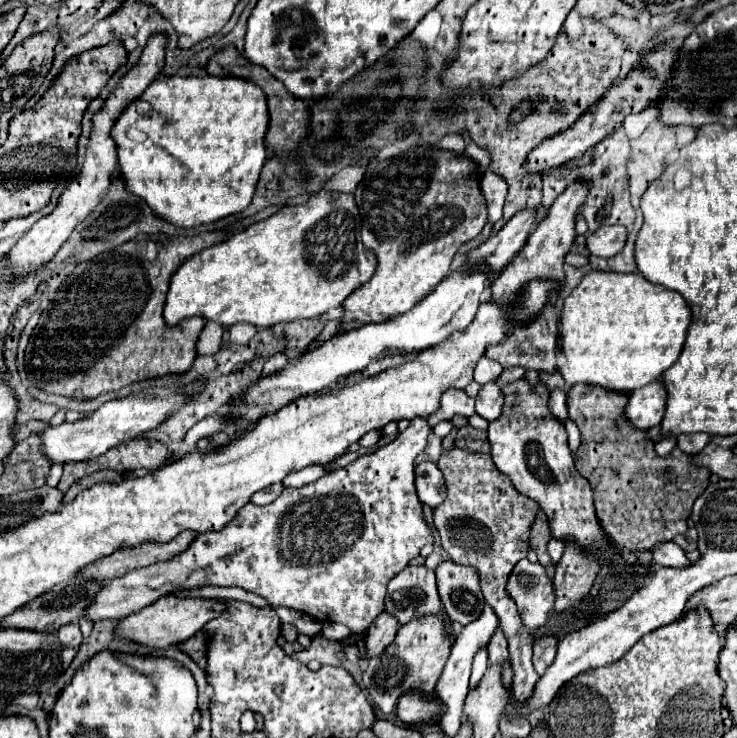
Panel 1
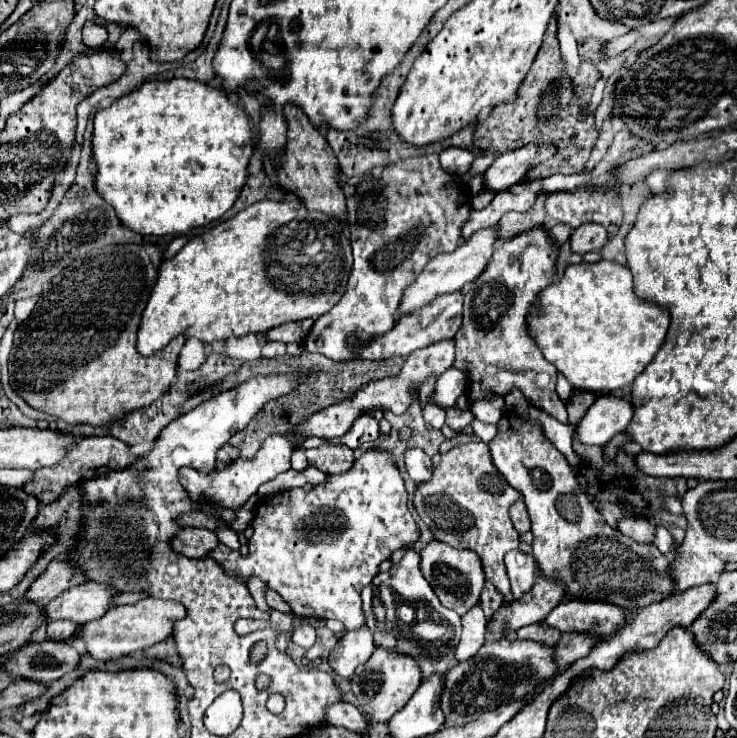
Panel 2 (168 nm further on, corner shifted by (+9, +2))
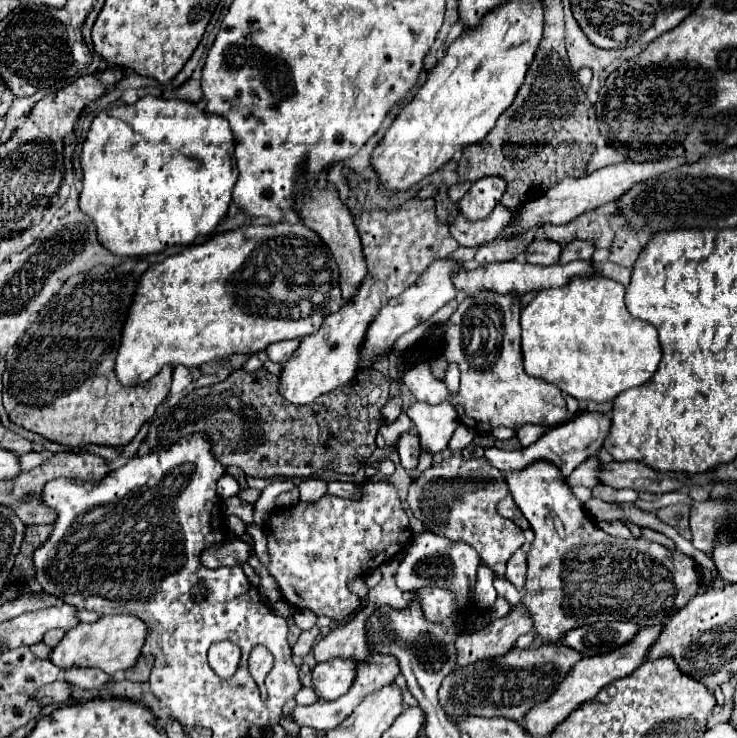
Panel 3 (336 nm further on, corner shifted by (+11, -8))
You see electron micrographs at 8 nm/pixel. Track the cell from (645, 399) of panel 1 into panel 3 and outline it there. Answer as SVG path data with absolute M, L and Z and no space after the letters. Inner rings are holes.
M581 412L573 420L569 420L565 424L559 424L557 428L549 428L545 432L545 436L541 440L537 440L535 444L531 444L529 448L509 452L509 450L501 450L497 446L489 446L489 448L485 448L487 450L485 458L489 460L491 466L495 466L503 472L521 470L527 464L545 458L545 460L553 462L563 472L563 476L569 476L583 460L587 460L589 456L595 456L603 448L603 440L609 434L609 424L611 424L611 420L607 418L605 412Z

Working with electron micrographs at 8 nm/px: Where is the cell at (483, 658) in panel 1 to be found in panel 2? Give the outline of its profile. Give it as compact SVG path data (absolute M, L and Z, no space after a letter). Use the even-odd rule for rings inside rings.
M479 604L473 606L463 616L463 636L457 646L457 662L471 658L471 654L475 654L477 646L485 642L485 626L487 626L487 618Z

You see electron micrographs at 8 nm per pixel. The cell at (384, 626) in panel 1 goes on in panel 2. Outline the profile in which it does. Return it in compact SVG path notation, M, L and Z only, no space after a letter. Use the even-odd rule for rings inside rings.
M361 626L359 630L353 630L353 632L343 632L343 636L339 638L335 650L329 654L329 664L331 664L331 670L343 678L351 678L355 668L365 664L371 654L375 650L375 644L373 644L373 638L371 638L371 632Z

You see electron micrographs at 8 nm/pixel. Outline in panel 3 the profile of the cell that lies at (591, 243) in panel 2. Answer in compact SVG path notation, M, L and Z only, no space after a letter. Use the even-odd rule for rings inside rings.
M573 240L573 244L567 244L561 252L559 262L567 264L573 260L591 260L595 252L595 244L589 244L589 240Z

